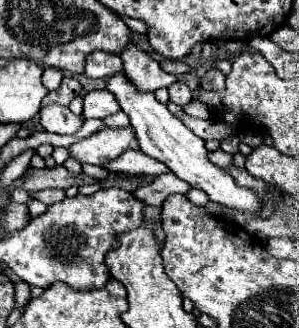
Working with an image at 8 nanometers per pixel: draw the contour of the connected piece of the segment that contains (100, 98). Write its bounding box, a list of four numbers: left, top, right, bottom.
[83,89,119,119]

